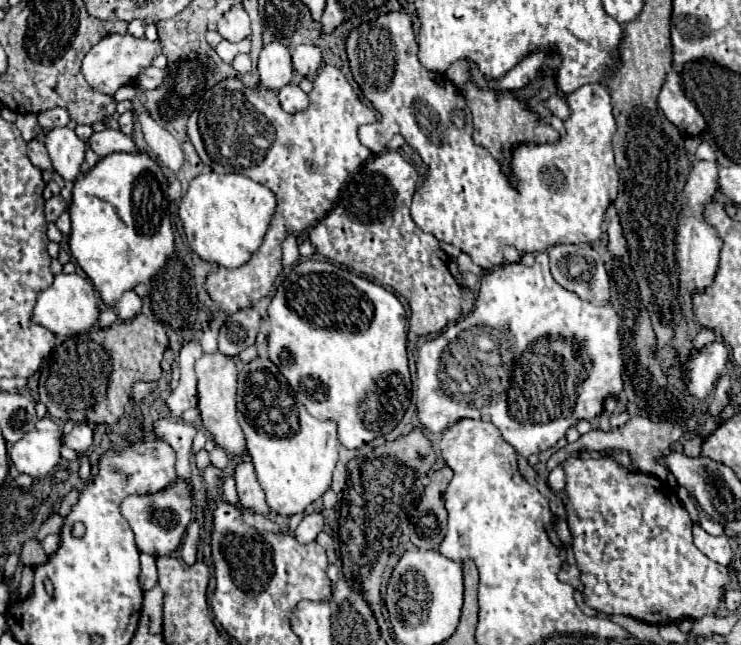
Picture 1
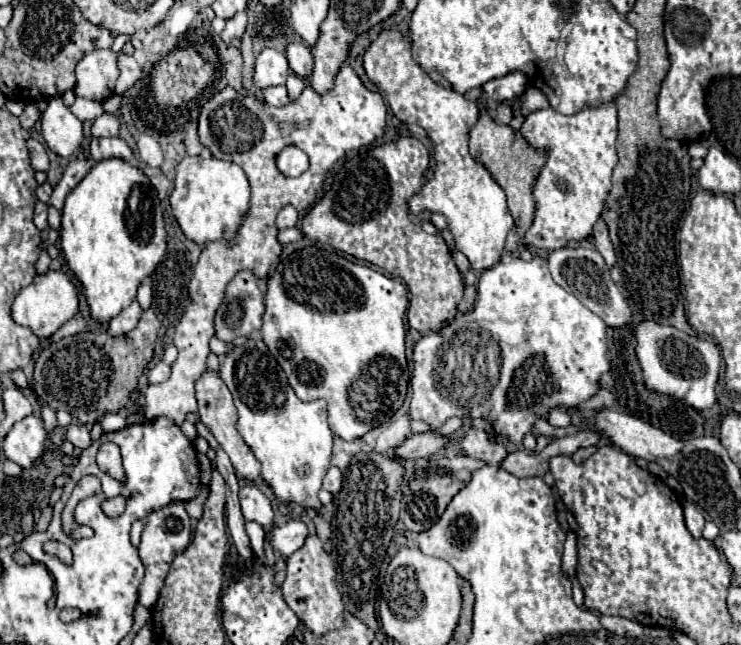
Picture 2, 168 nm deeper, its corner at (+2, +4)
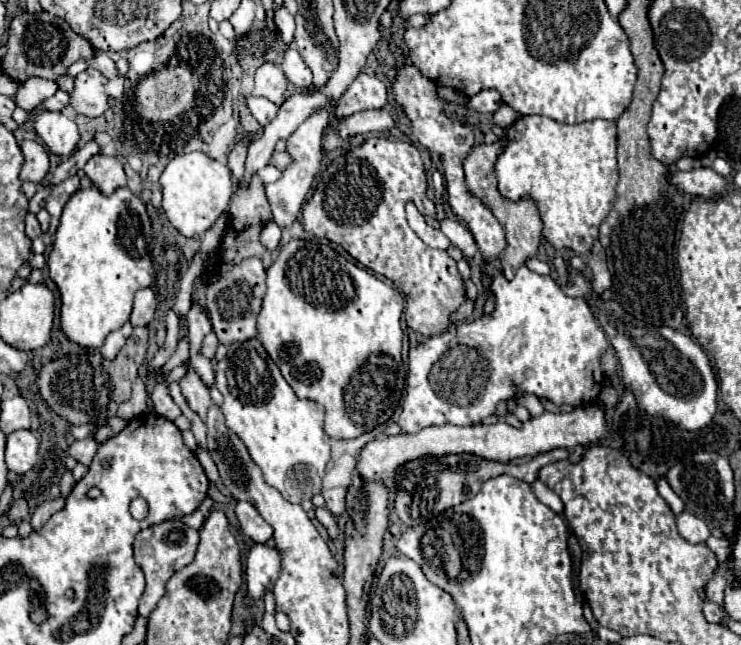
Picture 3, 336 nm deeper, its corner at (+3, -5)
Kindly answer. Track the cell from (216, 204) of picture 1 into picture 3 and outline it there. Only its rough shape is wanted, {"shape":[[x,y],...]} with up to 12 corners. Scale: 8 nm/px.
{"shape":[[202,151],[160,175],[162,209],[202,235],[232,197],[230,169]]}

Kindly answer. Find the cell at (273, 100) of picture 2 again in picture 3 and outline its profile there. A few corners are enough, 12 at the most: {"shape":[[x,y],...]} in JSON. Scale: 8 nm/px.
{"shape":[[248,97],[248,109],[260,125],[268,125],[278,107],[264,97]]}

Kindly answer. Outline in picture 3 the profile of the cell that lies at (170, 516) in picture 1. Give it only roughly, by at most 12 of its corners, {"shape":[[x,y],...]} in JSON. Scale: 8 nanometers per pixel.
{"shape":[[182,521],[146,527],[134,559],[146,591],[138,613],[148,617],[166,581],[194,559],[198,529]]}

